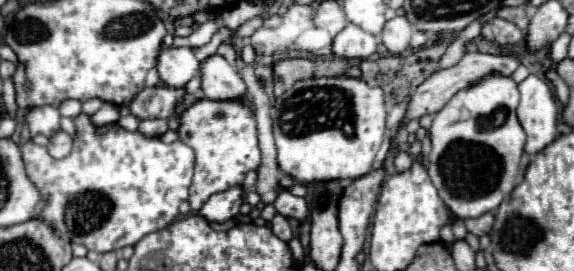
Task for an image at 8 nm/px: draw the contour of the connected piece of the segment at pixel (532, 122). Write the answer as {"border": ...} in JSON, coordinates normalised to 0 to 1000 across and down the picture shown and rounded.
{"border":[[[923,277],[906,306],[902,439],[920,498],[916,565],[930,572],[972,506],[972,387],[948,284]]]}

